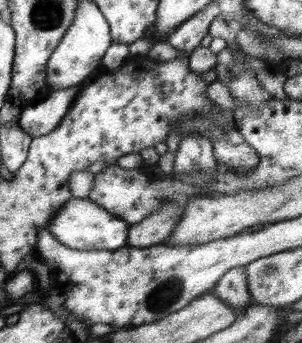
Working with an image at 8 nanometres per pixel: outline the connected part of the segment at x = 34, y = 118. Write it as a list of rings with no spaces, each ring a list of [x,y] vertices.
[[[80,86],[54,89],[42,102],[26,105],[17,123],[30,138],[45,136],[58,127],[79,92]]]

